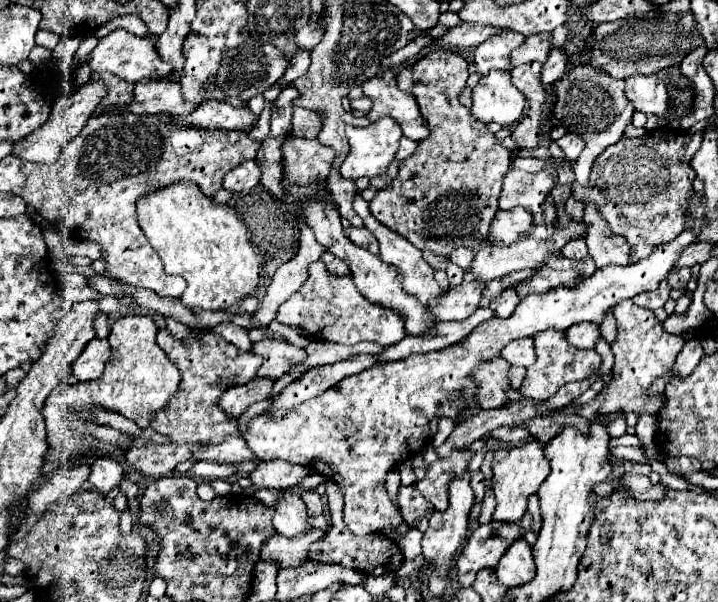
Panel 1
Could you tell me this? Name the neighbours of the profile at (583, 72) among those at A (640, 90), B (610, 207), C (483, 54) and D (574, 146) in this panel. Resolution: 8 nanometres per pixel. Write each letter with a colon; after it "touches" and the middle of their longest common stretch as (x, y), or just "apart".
A: touches (626, 96)
B: touches (594, 161)
C: apart
D: touches (582, 140)

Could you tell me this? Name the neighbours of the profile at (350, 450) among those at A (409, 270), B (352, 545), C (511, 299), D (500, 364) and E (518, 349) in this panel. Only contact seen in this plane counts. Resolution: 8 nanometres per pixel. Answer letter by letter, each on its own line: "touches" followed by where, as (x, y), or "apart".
A: apart
B: touches (342, 509)
C: touches (512, 311)
D: touches (475, 380)
E: touches (513, 340)

